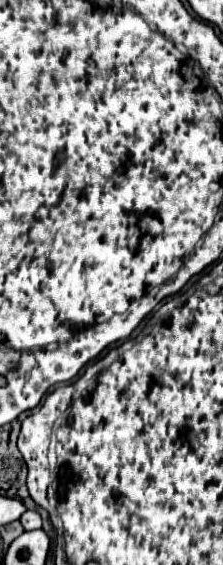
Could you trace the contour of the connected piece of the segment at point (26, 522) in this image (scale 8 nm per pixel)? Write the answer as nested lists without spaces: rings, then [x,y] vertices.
[[[25,511],[19,521],[25,527],[25,531],[31,531],[31,529],[39,529],[41,527],[41,515],[37,511]]]

